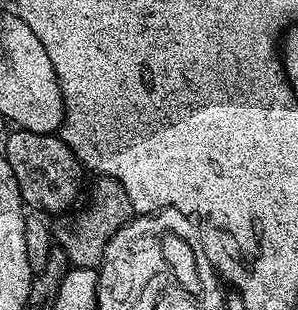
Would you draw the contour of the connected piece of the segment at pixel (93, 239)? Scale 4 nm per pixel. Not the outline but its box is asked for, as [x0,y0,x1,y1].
[52,175,134,268]

